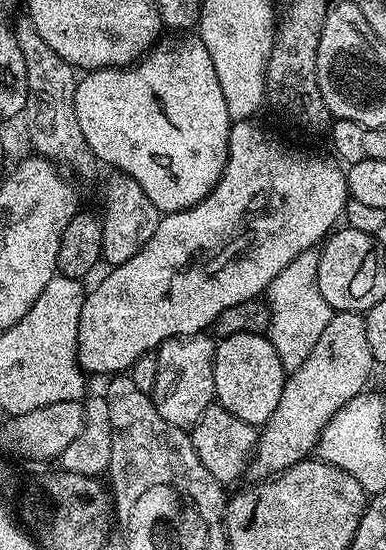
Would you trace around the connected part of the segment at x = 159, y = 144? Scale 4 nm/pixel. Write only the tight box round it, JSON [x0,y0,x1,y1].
[76,35,231,214]

